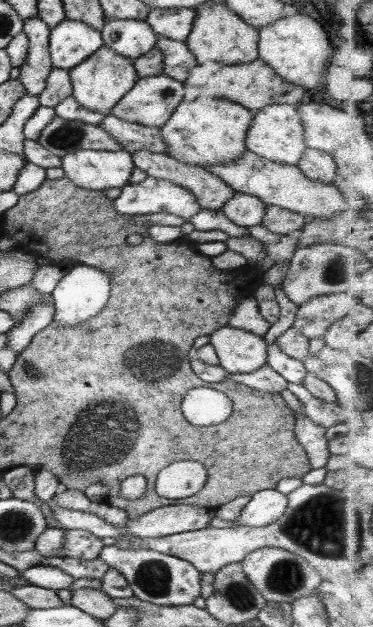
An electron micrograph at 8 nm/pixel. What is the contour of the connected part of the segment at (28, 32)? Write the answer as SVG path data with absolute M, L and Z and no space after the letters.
M38 16L23 21L23 37L29 41L27 57L22 66L19 66L20 74L17 78L25 86L26 97L36 98L46 86L47 76L53 69L49 52L49 26Z

